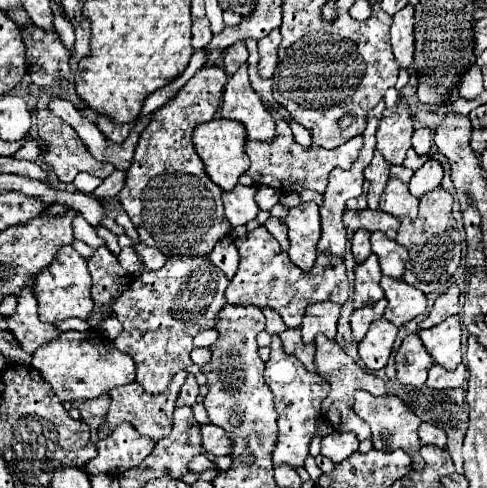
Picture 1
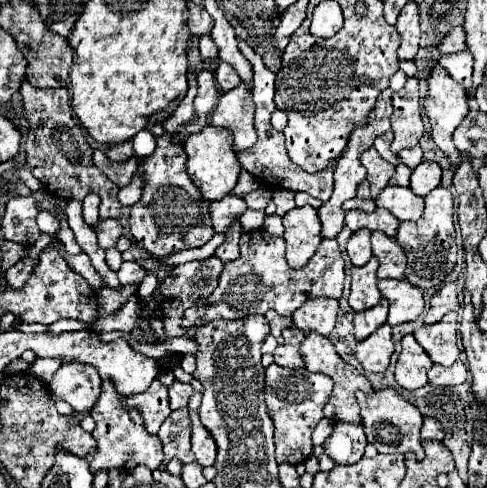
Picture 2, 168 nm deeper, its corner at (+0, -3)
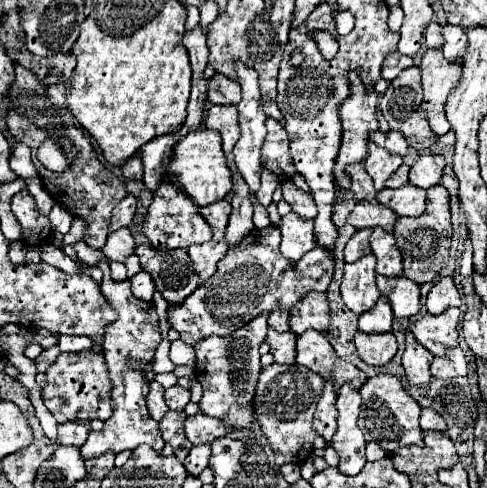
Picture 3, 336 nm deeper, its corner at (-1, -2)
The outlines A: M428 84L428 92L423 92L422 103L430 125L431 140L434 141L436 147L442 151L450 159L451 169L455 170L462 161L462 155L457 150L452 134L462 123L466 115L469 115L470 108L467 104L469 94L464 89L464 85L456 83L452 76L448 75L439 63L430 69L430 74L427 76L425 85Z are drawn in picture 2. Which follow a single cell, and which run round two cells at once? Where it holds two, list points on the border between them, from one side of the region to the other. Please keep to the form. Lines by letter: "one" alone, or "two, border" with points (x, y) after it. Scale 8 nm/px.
A: one

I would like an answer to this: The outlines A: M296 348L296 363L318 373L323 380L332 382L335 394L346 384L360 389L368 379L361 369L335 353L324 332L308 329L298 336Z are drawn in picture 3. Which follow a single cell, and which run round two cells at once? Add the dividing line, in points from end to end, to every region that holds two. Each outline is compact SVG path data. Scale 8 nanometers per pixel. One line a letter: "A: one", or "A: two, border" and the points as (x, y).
A: one

